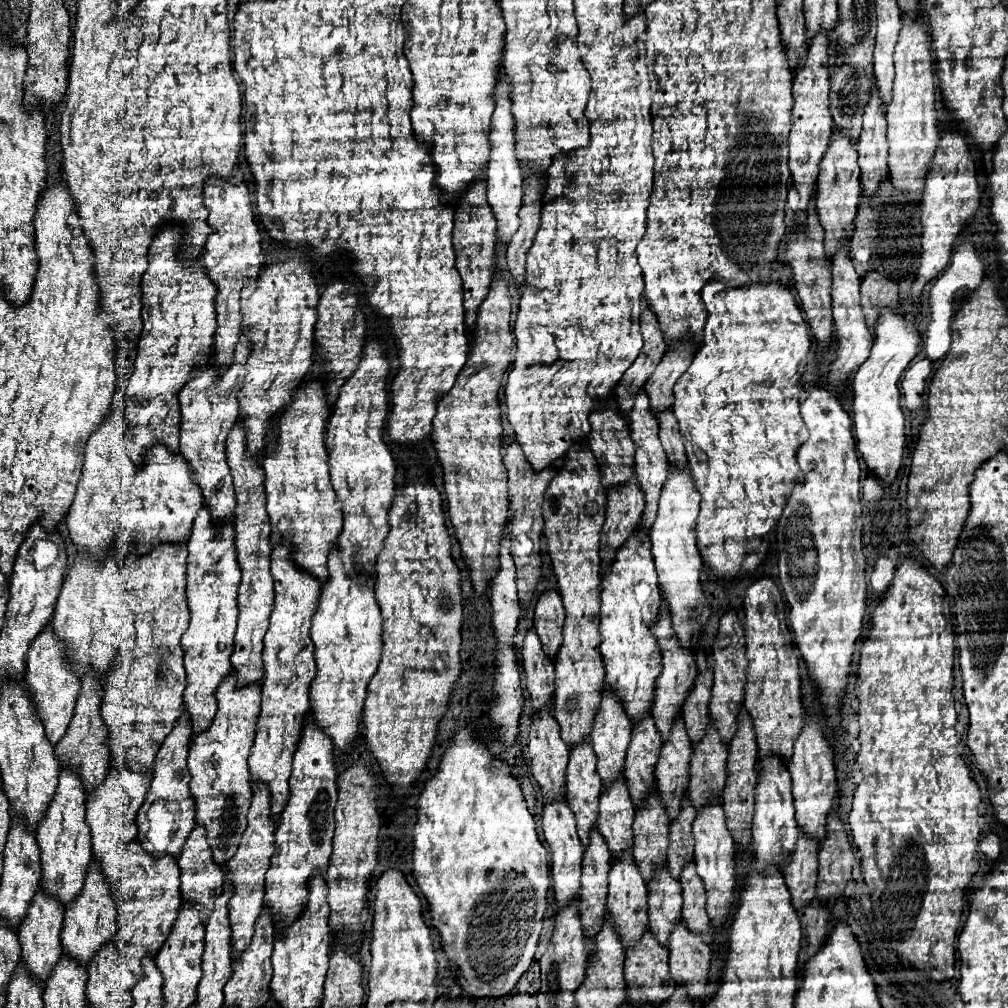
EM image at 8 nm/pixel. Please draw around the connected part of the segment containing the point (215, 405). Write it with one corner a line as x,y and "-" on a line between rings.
240,336
236,346
234,362
228,368
216,368
206,364
204,368
194,370
194,380
190,380
180,392
180,454
192,468
192,480
198,484
204,506
210,508
210,518
220,520
224,524
234,516
234,488
230,468
226,464
226,438
238,420
238,392
244,382
244,366
250,356
250,346
246,336

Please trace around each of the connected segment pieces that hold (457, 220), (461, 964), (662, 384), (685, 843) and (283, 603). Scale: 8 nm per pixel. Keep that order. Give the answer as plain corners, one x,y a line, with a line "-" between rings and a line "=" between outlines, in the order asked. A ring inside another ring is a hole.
476,182
470,186
466,196
456,208
454,214
454,252
456,252
456,270
462,276
464,284
464,308
466,308
466,318
464,324
468,326
468,332
474,332
474,316
478,316
478,304
486,298
486,292
490,290
492,276
494,276
494,248
496,248
496,220
492,216
492,208
486,202
486,184
=
460,728
454,740
450,742
448,752
442,758
440,770
426,782
420,798
418,798
418,822
414,826
414,880
422,892
422,896
428,900
432,924
440,934
442,950
448,956
450,968
456,970
458,978
456,982
462,986
464,998
500,998
510,994
510,990
518,984
520,976
528,970
528,966
534,960
538,936
542,930
542,918
546,912
546,892
550,886
550,872
548,872
548,852
540,844
534,818
530,816
526,808
526,800
520,790
520,782
510,774
510,768
504,762
498,762
492,758
488,748
474,738
474,732
470,728
=
680,342
680,344
670,346
662,362
656,366
654,374
648,378
644,390
650,398
650,410
654,410
654,416
658,416
662,408
672,408
674,404
672,388
676,380
690,366
694,352
696,352
696,346
692,342
=
688,798
682,800
680,816
674,824
670,824
670,848
668,848
668,866
678,880
682,868
686,866
686,860
694,860
694,836
690,832
694,822
694,808
=
276,544
272,550
272,576
274,576
274,592
276,592
276,600
274,600
274,608
272,608
272,616
270,616
270,628
264,636
264,682
262,682
262,712
258,718
258,732
256,732
256,740
252,746
252,754
248,758
248,766
252,772
252,782
250,784
258,784
262,782
268,790
270,790
270,806
272,806
272,816
276,820
276,816
282,814
282,808
286,806
288,800
288,778
292,772
292,758
300,740
300,732
304,728
304,718
306,712
310,710
308,706
308,690
310,690
310,682
316,676
316,664
314,664
314,644
310,638
310,626
312,626
312,616
314,616
314,604
318,600
318,592
320,592
320,584
316,578
312,578
310,574
306,574
304,570
296,568
290,560
290,546
284,544

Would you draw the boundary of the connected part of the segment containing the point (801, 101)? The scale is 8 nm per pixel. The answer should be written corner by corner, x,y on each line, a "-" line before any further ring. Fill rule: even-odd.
820,32
808,46
806,62
796,70
794,76
794,108
792,108
792,132
790,132
790,172
792,184
810,186
814,190
814,180
818,180
818,168
822,156
826,154
830,132
832,132
832,116
830,116
830,74
828,74
828,32

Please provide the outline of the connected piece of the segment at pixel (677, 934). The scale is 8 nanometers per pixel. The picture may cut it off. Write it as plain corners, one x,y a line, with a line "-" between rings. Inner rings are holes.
684,922
670,934
670,976
676,984
706,984
712,950
700,934
690,932

